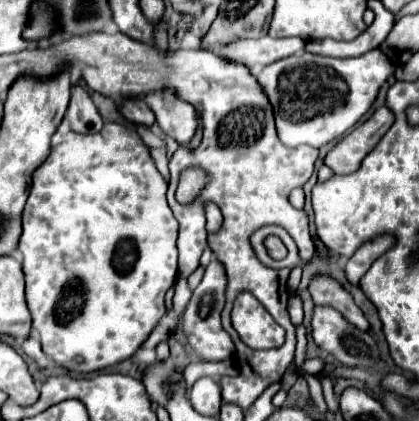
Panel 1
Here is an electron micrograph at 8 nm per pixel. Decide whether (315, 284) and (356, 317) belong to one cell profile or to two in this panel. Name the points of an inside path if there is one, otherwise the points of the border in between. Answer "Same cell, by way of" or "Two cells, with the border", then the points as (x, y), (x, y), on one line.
Same cell, by way of (322, 284)

